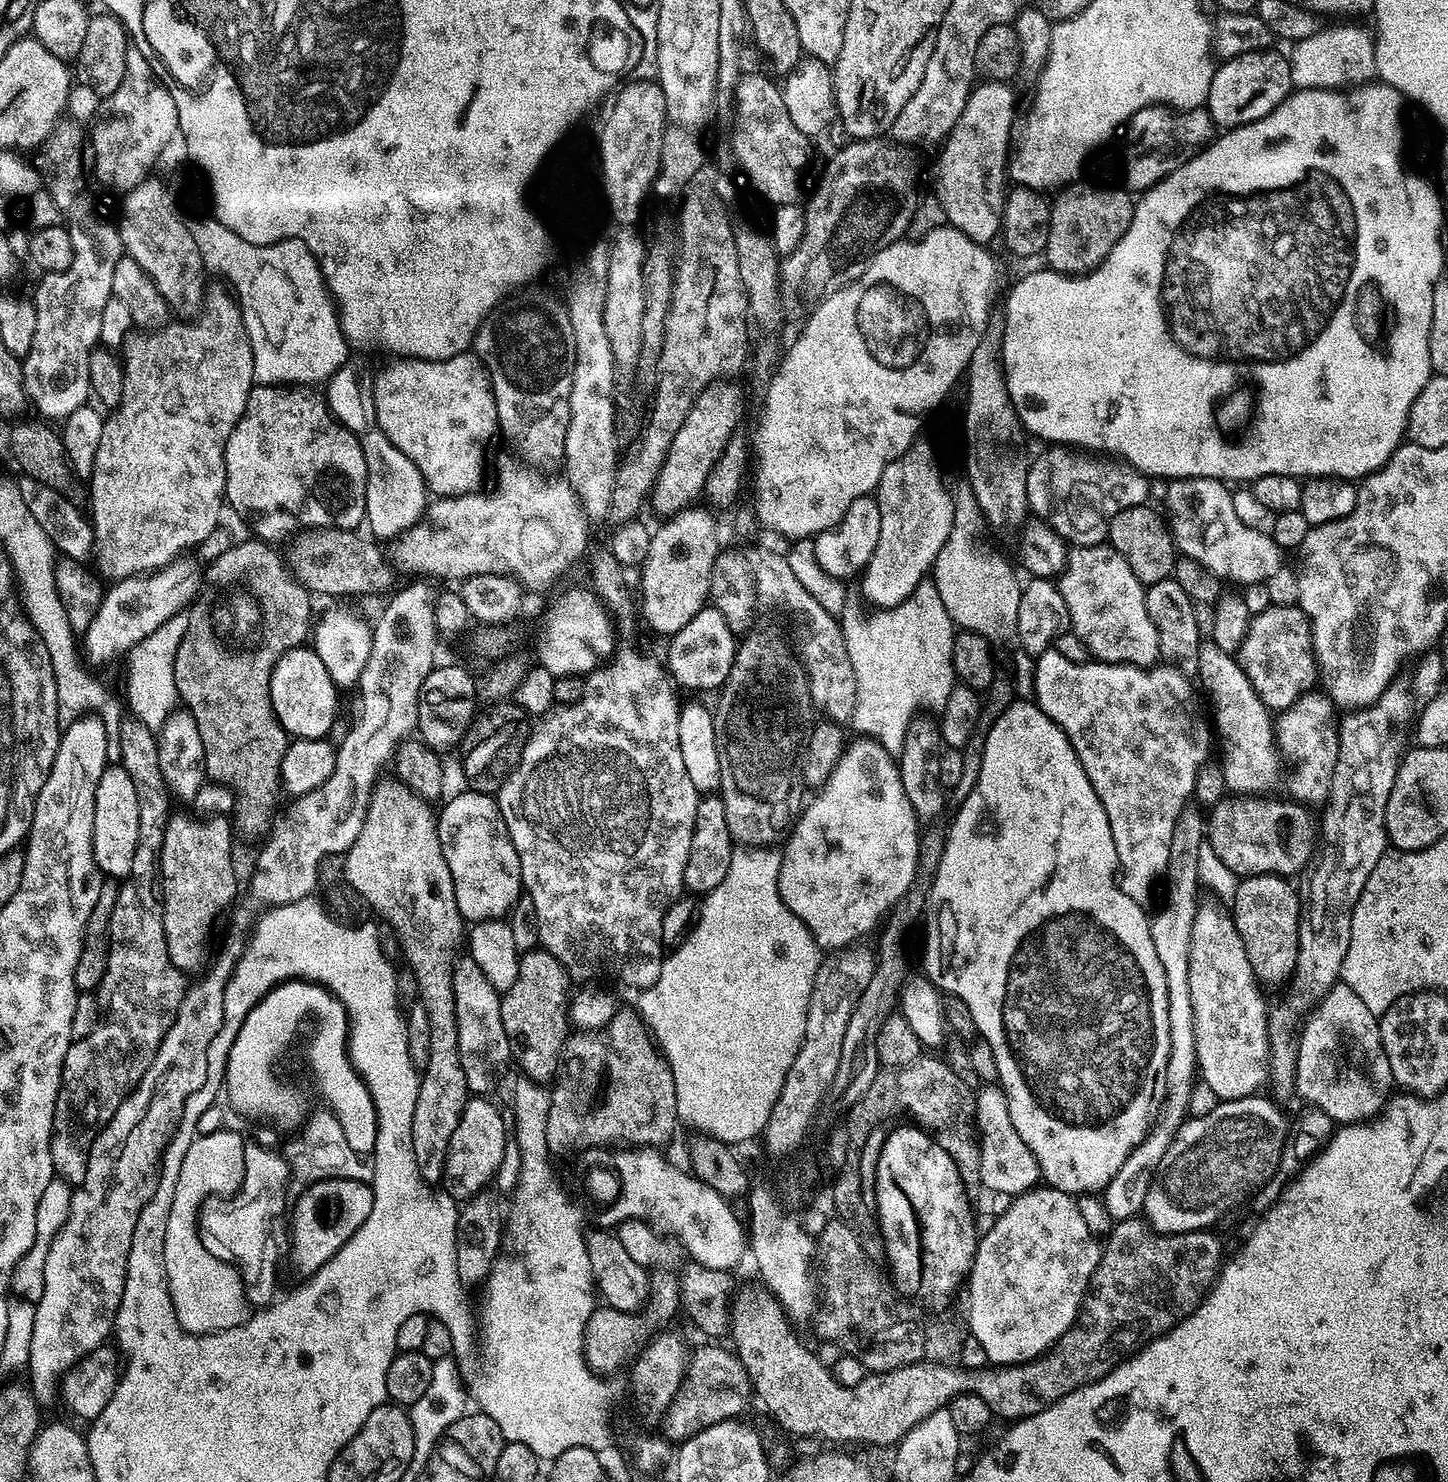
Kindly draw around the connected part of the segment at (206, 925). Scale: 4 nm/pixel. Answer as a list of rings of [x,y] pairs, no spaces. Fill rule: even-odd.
[[[176,814],[168,821],[158,876],[162,881],[166,946],[170,962],[174,962],[179,972],[203,973],[213,959],[212,931],[236,896],[232,840],[234,831],[227,815],[197,820],[188,814]]]

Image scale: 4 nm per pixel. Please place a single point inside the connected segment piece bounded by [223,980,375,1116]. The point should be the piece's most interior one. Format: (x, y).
(272, 1020)

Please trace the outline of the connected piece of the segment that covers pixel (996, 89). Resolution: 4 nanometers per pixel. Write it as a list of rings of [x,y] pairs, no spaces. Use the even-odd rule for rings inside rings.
[[[980,82],[969,91],[966,106],[943,141],[944,149],[936,164],[936,200],[948,219],[945,221],[966,238],[985,246],[991,245],[990,242],[996,235],[1001,235],[1002,221],[1006,216],[1004,184],[1006,185],[1006,169],[1010,159],[1008,139],[1012,136],[1012,123],[1016,120],[1016,96],[1012,93],[1012,87],[1008,82]]]

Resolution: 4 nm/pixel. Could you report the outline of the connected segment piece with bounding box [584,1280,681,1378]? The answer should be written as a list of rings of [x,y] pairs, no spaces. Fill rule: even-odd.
[[[660,1280],[657,1284],[655,1281],[641,1312],[623,1312],[609,1306],[597,1307],[584,1331],[584,1361],[587,1362],[591,1372],[601,1378],[611,1377],[616,1374],[612,1372],[618,1371],[619,1368],[627,1369],[639,1356],[653,1333],[671,1325],[668,1323],[671,1322],[672,1315],[680,1311],[680,1296],[677,1292],[677,1285],[672,1280],[671,1282]]]

